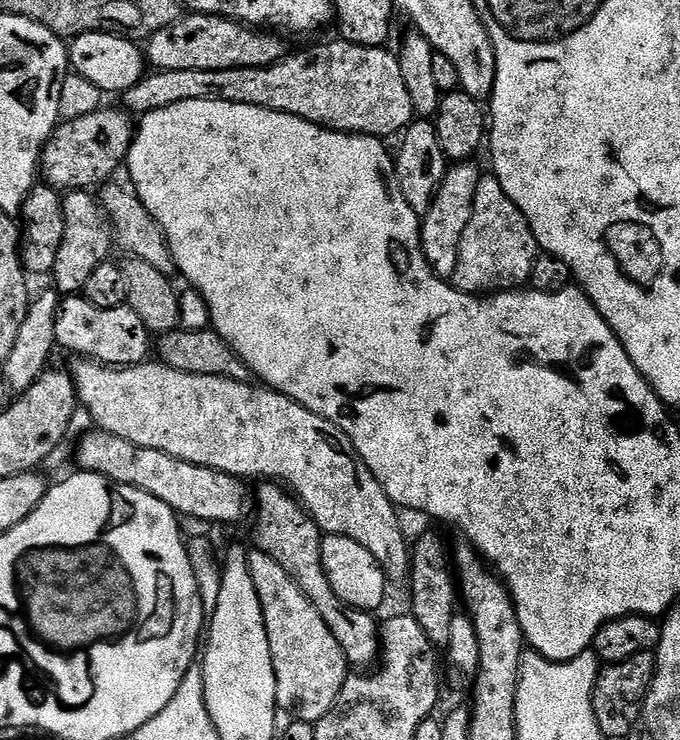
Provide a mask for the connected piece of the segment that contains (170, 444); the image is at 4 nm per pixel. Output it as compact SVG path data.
M87 358L75 362L70 375L76 384L76 395L83 411L85 408L92 415L96 423L93 425L99 431L117 435L136 447L158 450L182 462L210 467L248 482L275 482L298 497L321 533L345 536L370 550L389 585L403 585L407 581L412 554L409 541L404 541L400 533L400 520L396 517L398 509L372 477L371 470L361 462L348 439L326 418L306 410L280 392L252 382L243 384L230 378L186 374L159 362L133 364L126 368L98 364Z

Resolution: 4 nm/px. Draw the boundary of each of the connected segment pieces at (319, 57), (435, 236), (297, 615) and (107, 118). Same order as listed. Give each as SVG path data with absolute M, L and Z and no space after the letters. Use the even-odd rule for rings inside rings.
M333 38L329 44L320 44L313 56L285 55L283 60L265 68L235 68L218 70L215 99L235 104L249 104L259 108L269 108L275 112L285 112L316 124L320 128L329 128L331 132L346 132L361 136L395 137L403 133L412 123L414 113L407 94L406 85L400 73L400 61L395 51L387 52L387 47L363 48L351 44L349 40Z
M456 162L449 167L442 178L436 196L420 221L420 245L422 254L430 266L430 270L439 280L451 281L458 264L458 250L462 234L466 234L466 226L470 226L470 214L474 210L474 194L478 190L481 169L475 168L472 162Z
M252 550L248 553L248 565L250 566L250 578L254 578L254 590L258 594L258 602L262 606L262 618L266 622L266 638L270 642L270 658L274 666L274 678L276 679L276 706L281 713L289 712L297 721L315 722L321 720L334 706L338 698L341 686L344 685L346 677L350 672L348 659L342 654L338 642L334 642L334 634L322 622L322 617L314 606L302 594L302 590L270 558L266 553Z
M105 107L103 110L86 114L84 117L57 123L56 128L52 131L52 137L44 144L38 157L39 179L48 187L57 190L92 190L111 181L115 177L112 175L119 168L121 171L122 165L127 161L128 147L132 144L134 135L133 117L127 111L117 108L107 109Z

